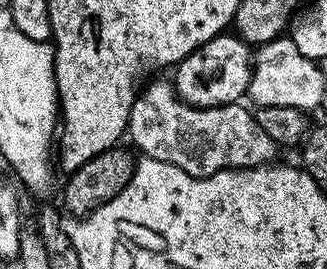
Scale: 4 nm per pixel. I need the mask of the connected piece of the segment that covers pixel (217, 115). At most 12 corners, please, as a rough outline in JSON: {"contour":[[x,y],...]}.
{"contour":[[170,80],[136,96],[142,156],[194,177],[256,169],[275,141],[243,103],[186,105]]}

